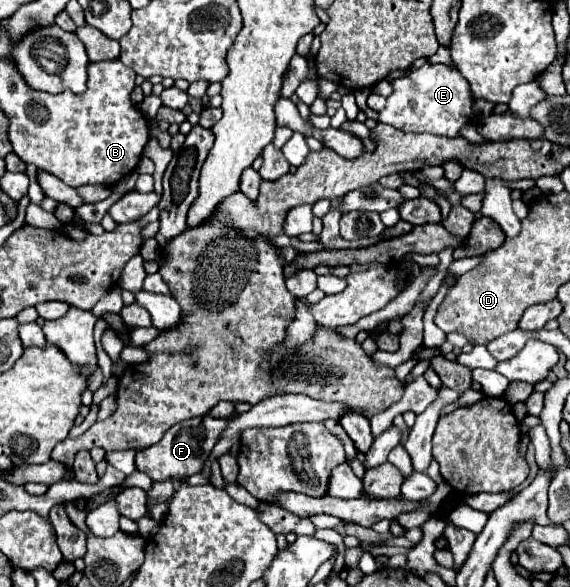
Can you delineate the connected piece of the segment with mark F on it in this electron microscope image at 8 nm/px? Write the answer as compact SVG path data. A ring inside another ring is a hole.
M206 414L206 416L184 420L176 426L172 426L156 446L136 452L136 458L134 458L136 470L148 474L154 482L186 480L192 474L200 474L214 444L220 440L222 432L226 430L226 422L228 422L226 418L212 418Z

